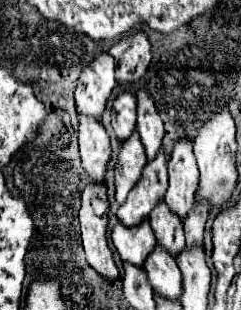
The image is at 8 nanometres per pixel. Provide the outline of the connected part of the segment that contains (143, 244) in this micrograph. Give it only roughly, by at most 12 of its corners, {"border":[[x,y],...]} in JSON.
{"border":[[147,220],[127,230],[117,222],[111,240],[121,258],[143,266],[157,242]]}

